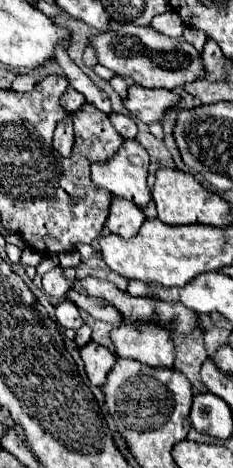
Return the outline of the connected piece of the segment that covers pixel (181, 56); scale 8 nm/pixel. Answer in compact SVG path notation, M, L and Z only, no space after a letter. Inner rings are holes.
M123 25L117 31L105 31L91 39L91 45L97 49L99 63L113 69L121 77L133 77L135 83L143 87L163 87L177 89L189 81L203 77L203 59L201 53L187 43L183 37L167 37L153 27Z

